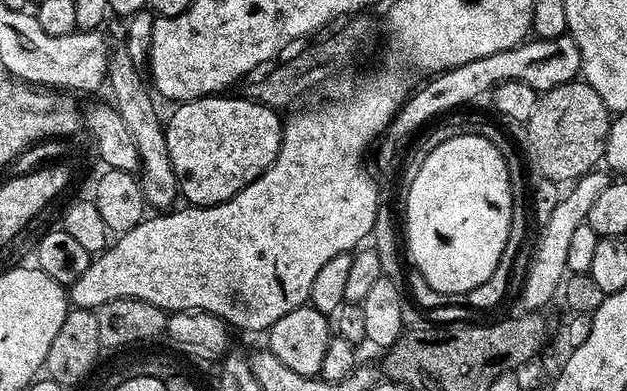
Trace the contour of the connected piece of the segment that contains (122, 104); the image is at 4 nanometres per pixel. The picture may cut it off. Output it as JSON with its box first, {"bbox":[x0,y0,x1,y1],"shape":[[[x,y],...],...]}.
{"bbox":[106,46,180,210],"shape":[[[119,46],[111,52],[111,60],[107,63],[106,87],[111,87],[110,103],[121,114],[121,122],[129,126],[129,134],[133,134],[133,142],[137,142],[137,154],[139,155],[138,175],[143,186],[143,199],[152,209],[167,210],[180,195],[179,183],[173,170],[173,162],[169,158],[169,146],[167,145],[167,133],[164,121],[159,120],[159,112],[151,101],[151,92],[143,81],[140,67],[129,58],[126,47]]]}

